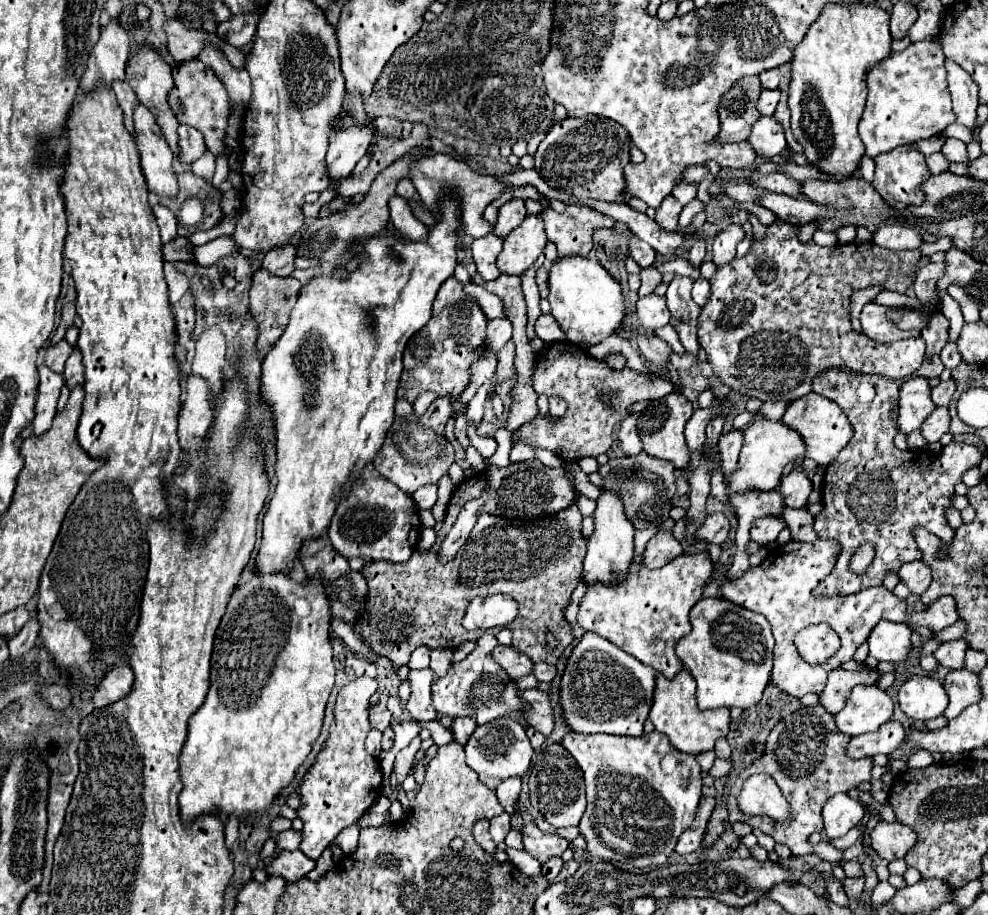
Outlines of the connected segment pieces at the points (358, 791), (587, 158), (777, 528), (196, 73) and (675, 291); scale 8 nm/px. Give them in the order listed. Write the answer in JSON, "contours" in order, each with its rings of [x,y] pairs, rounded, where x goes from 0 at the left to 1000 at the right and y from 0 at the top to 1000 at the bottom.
{"contours":[[[[361,741],[347,750],[339,769],[339,796],[331,809],[331,817],[325,820],[321,833],[309,846],[303,868],[307,872],[305,883],[301,885],[307,896],[307,920],[303,929],[313,938],[321,940],[331,922],[351,903],[357,903],[384,872],[386,868],[386,837],[380,826],[371,824],[369,807],[376,798],[371,778],[373,763],[382,754],[382,743],[378,741]]],[[[602,127],[572,129],[568,133],[562,133],[558,138],[558,142],[554,144],[552,153],[546,157],[546,162],[541,166],[541,186],[558,205],[572,208],[586,216],[629,221],[631,208],[633,208],[631,184],[637,179],[637,162],[639,162],[639,151],[637,151],[635,142],[631,142],[631,138],[624,138],[616,129],[602,129]]],[[[776,564],[776,566],[768,566],[764,568],[762,577],[760,577],[760,590],[768,592],[768,595],[780,595],[786,590],[788,581],[795,577],[797,573],[793,570],[793,566],[786,564]]],[[[189,66],[189,68],[183,68],[175,77],[175,96],[171,101],[169,111],[171,111],[171,118],[175,120],[175,125],[179,127],[179,131],[183,136],[195,138],[201,144],[205,144],[207,155],[218,170],[234,170],[236,168],[236,164],[228,157],[230,129],[234,125],[230,98],[226,94],[226,90],[222,90],[222,85],[218,85],[216,77],[210,77],[205,72],[205,68]]],[[[683,299],[673,326],[675,326],[675,337],[679,341],[679,356],[683,356],[683,361],[687,363],[689,376],[693,378],[695,387],[707,391],[710,378],[705,374],[705,358],[707,358],[710,334],[701,330],[699,313],[701,313],[699,304]]]]}

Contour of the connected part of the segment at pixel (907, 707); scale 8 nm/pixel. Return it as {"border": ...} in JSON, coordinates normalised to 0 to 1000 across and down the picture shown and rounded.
{"border":[[[922,739],[910,752],[910,774],[924,787],[948,785],[959,774],[959,758],[944,739]]]}

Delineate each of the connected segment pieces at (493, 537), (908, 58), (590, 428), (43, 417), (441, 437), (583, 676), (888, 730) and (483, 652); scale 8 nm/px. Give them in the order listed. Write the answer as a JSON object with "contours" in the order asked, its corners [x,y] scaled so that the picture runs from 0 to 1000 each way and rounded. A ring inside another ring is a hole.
{"contours":[[[[481,518],[461,533],[449,573],[441,585],[440,597],[432,605],[420,601],[416,614],[373,614],[367,621],[373,640],[371,656],[376,660],[371,660],[371,680],[359,684],[359,693],[363,693],[382,715],[392,717],[400,728],[412,726],[422,706],[461,710],[473,699],[469,697],[467,678],[477,654],[503,647],[523,656],[525,673],[513,686],[519,691],[519,706],[539,719],[539,723],[562,726],[570,710],[580,702],[578,684],[572,678],[572,664],[586,638],[594,597],[594,588],[588,584],[590,564],[584,546],[566,562],[541,568],[485,564],[471,597],[459,612],[446,616],[444,597],[448,588],[461,573],[469,549],[475,549],[477,542],[487,542],[491,529],[491,520]],[[556,689],[566,695],[566,710],[552,710],[550,697]]],[[[950,44],[926,46],[914,57],[904,57],[878,81],[878,96],[880,105],[869,133],[869,149],[876,157],[876,168],[882,173],[908,160],[948,149],[967,133]]],[[[562,374],[544,387],[537,420],[544,431],[564,433],[574,439],[574,452],[558,463],[558,457],[541,457],[527,468],[519,485],[533,485],[537,490],[552,490],[570,505],[584,505],[592,498],[606,498],[620,485],[622,463],[637,452],[637,446],[651,437],[665,437],[683,426],[683,422],[667,411],[653,411],[639,402],[620,404],[614,396],[602,393],[594,383],[578,374]]],[[[39,400],[39,422],[37,422],[37,435],[35,435],[35,457],[31,461],[33,474],[41,477],[52,468],[58,435],[64,422],[64,411],[52,407],[48,400]]],[[[456,431],[442,433],[442,437],[436,439],[434,448],[428,455],[416,457],[400,457],[396,470],[392,472],[388,492],[384,494],[384,501],[380,501],[380,511],[386,520],[402,529],[408,538],[418,540],[424,533],[432,529],[442,529],[454,514],[454,509],[461,505],[459,487],[450,479],[450,463],[456,457],[461,435]]],[[[592,691],[588,702],[580,708],[568,741],[572,789],[578,798],[590,802],[610,800],[624,804],[649,804],[651,791],[661,772],[663,739],[665,734],[661,730],[651,728],[616,699]]],[[[902,787],[894,791],[886,800],[869,802],[869,807],[863,807],[857,815],[857,824],[861,828],[873,828],[873,826],[886,826],[886,824],[902,824],[908,820],[908,815],[916,809],[916,796],[914,791]]],[[[489,693],[483,699],[483,708],[473,719],[459,726],[450,741],[444,741],[442,745],[436,748],[438,772],[442,778],[454,785],[475,783],[483,791],[493,791],[497,787],[511,785],[511,783],[525,785],[527,778],[535,776],[533,767],[525,761],[525,752],[521,750],[521,745],[497,717],[501,706],[503,706],[503,697],[499,693]]]]}

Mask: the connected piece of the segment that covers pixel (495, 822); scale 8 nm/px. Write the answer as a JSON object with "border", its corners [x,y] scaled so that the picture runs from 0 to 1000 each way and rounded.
{"border":[[[509,887],[509,890],[505,890],[505,892],[501,892],[501,894],[495,896],[495,898],[497,898],[497,914],[499,914],[499,920],[501,920],[501,922],[511,920],[511,914],[513,914],[515,907],[517,907],[515,894],[517,894],[517,892],[515,892],[513,887]]]}

